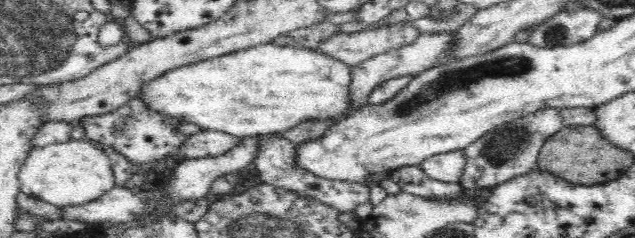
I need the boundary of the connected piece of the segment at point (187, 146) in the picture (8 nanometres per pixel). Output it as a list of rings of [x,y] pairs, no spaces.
[[[199,131],[190,135],[180,146],[179,154],[184,159],[215,157],[237,147],[242,137],[218,131]]]

